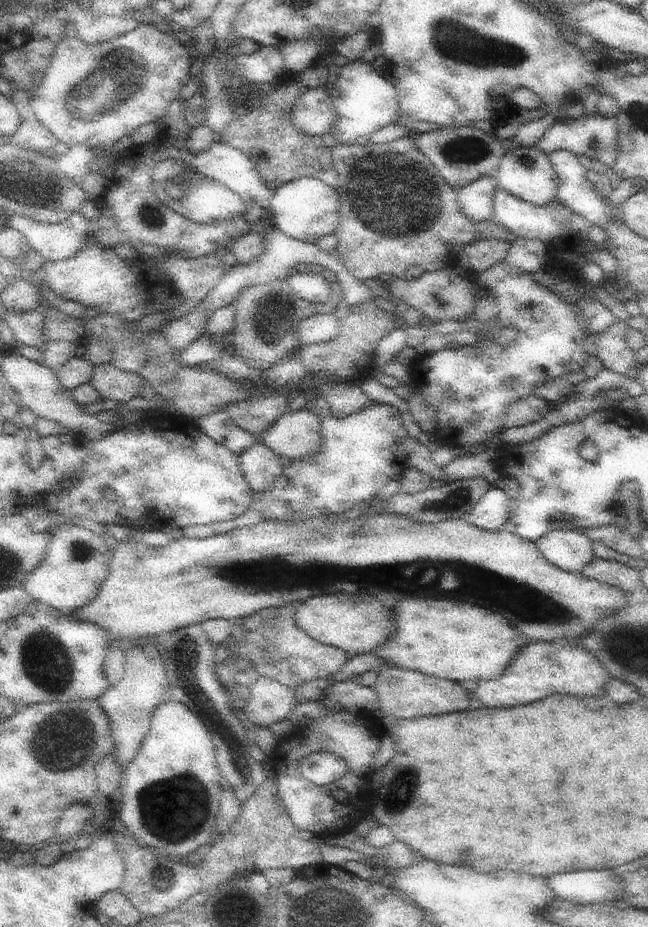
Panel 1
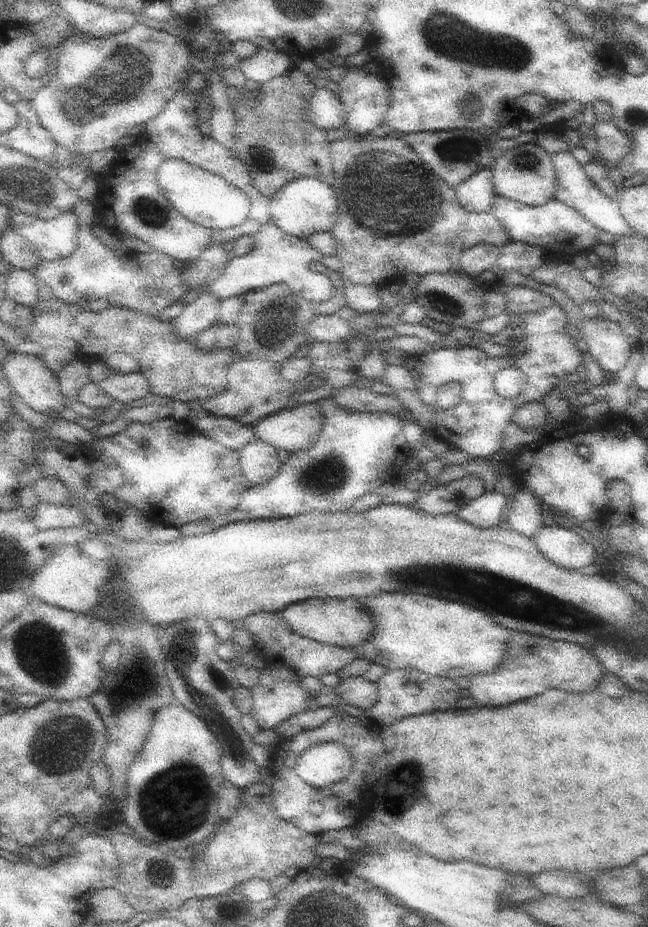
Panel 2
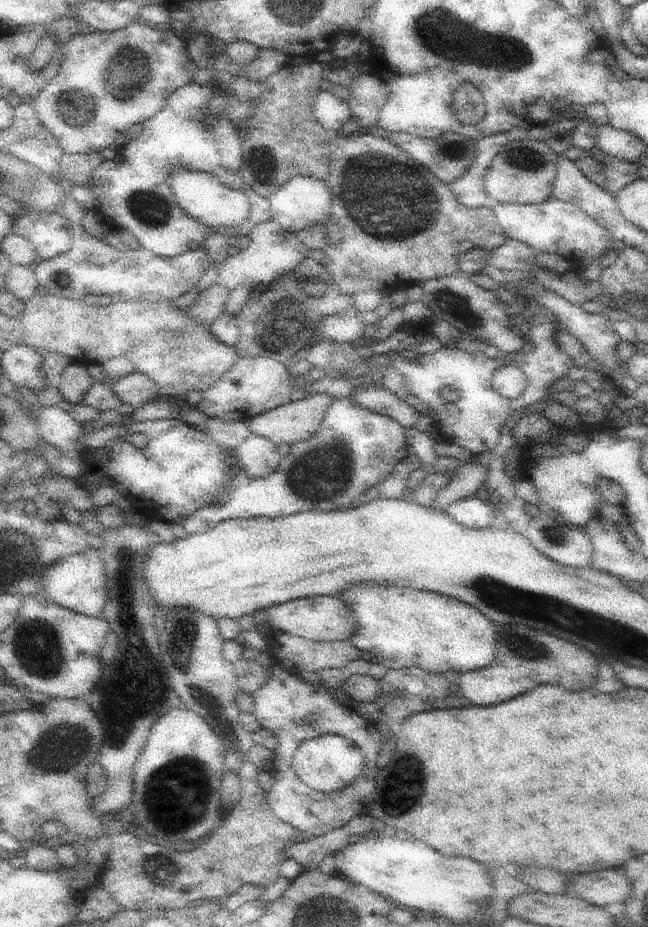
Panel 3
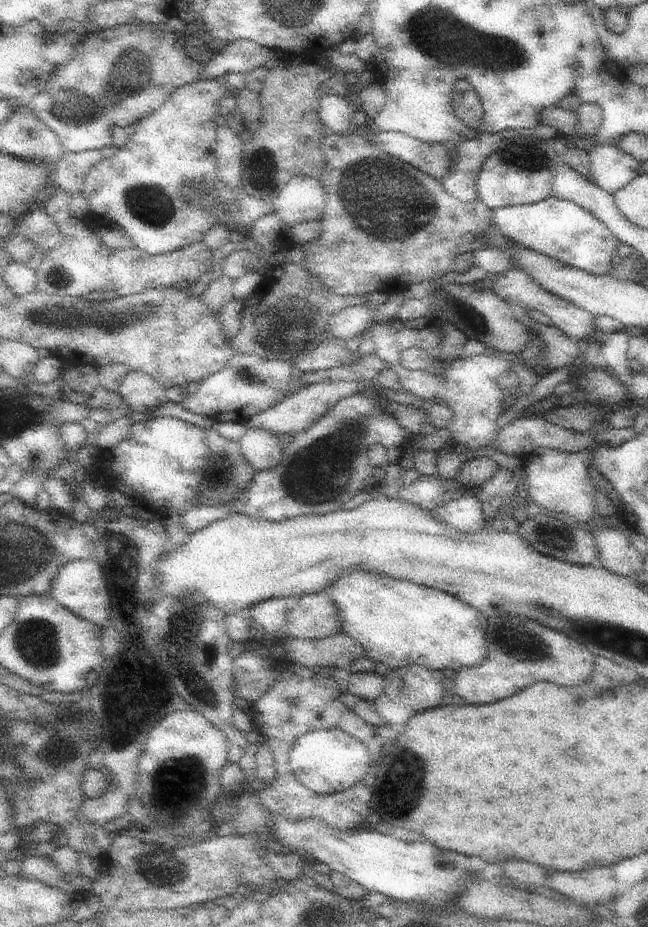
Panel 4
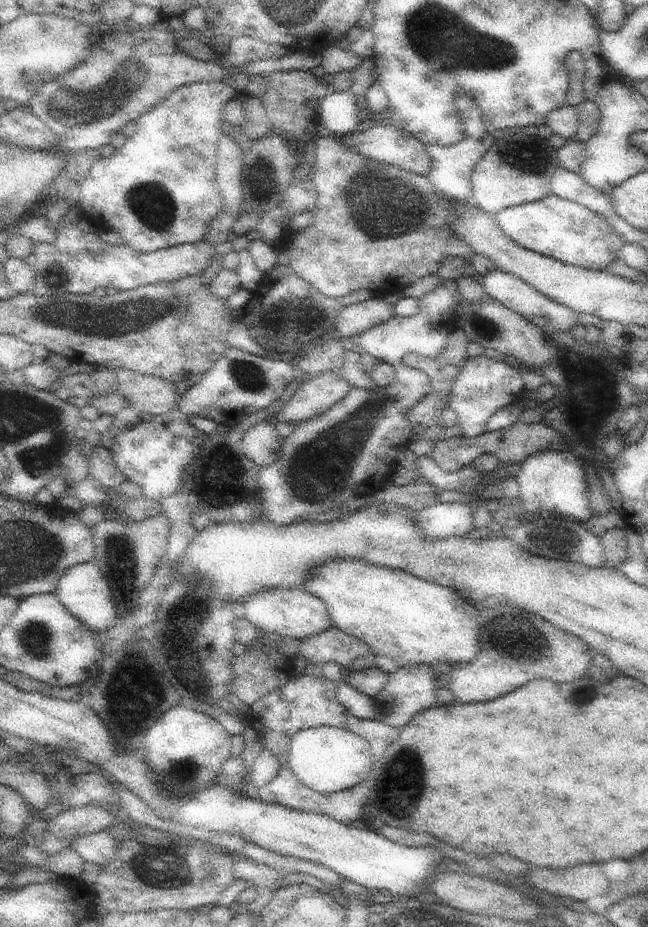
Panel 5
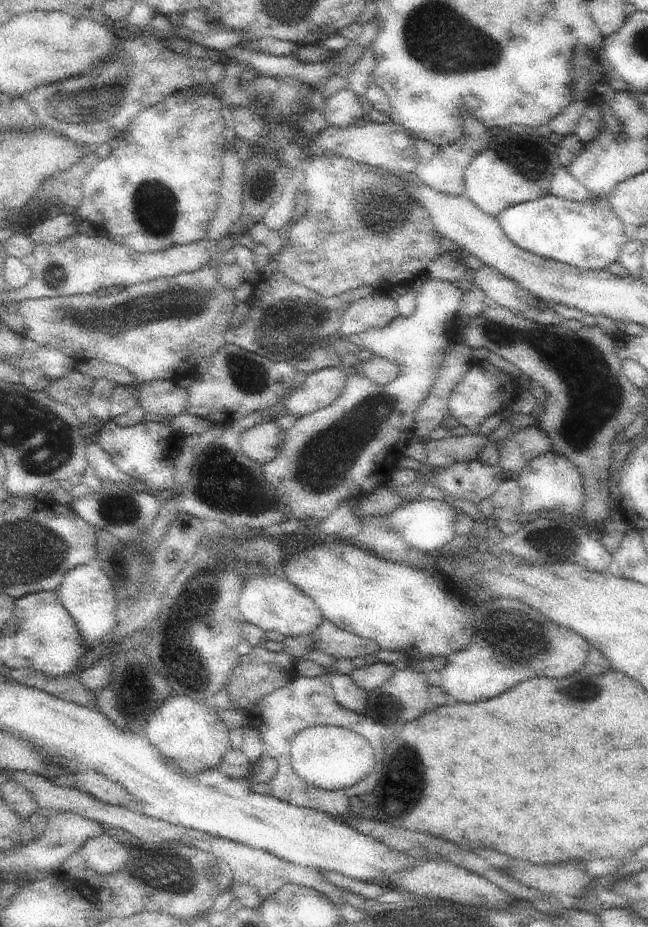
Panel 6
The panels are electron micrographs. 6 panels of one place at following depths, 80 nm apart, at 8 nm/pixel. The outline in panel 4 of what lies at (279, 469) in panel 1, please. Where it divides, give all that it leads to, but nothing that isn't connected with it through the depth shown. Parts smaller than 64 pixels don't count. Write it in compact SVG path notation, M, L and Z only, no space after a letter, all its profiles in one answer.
M249 428L239 440L244 458L251 464L256 473L267 471L282 460L283 448L278 436L271 435L263 429Z

